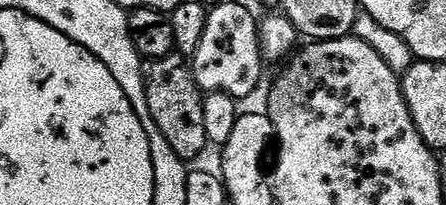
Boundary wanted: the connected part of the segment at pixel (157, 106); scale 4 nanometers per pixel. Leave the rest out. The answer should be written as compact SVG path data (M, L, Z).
M171 55L147 60L142 67L142 76L146 83L148 111L168 147L172 147L174 154L183 159L200 156L202 148L208 145L202 106L204 97L194 81L187 58Z

